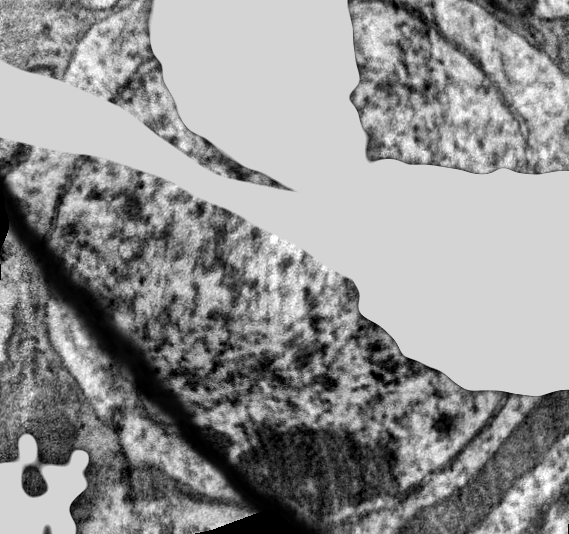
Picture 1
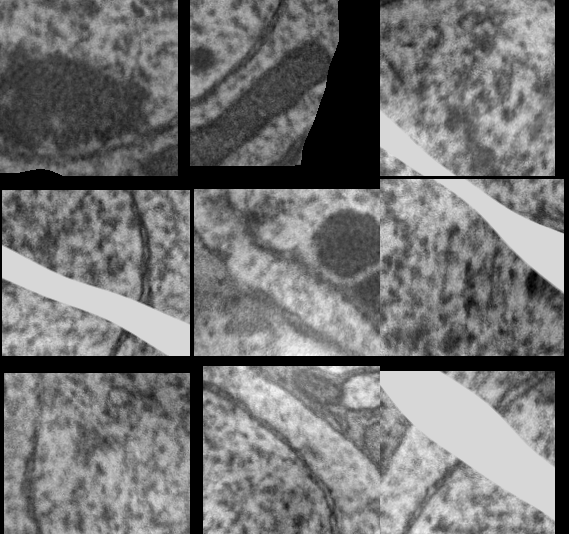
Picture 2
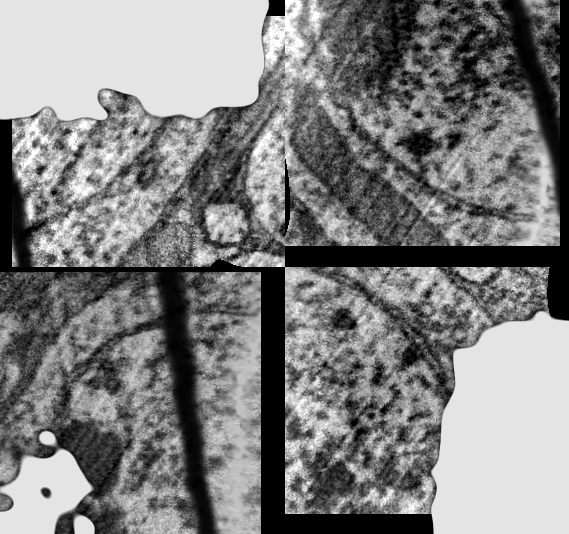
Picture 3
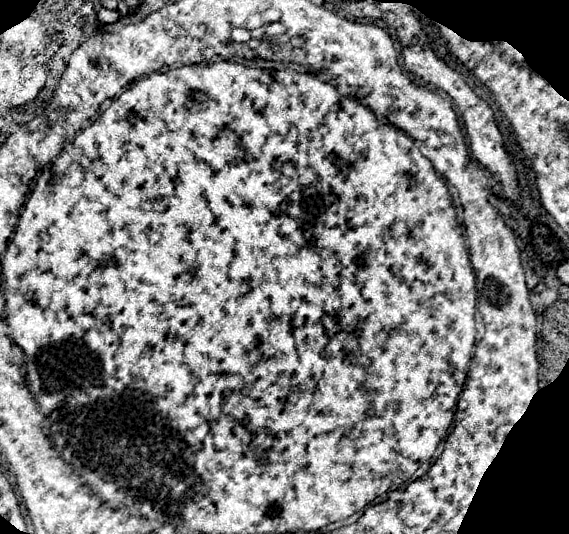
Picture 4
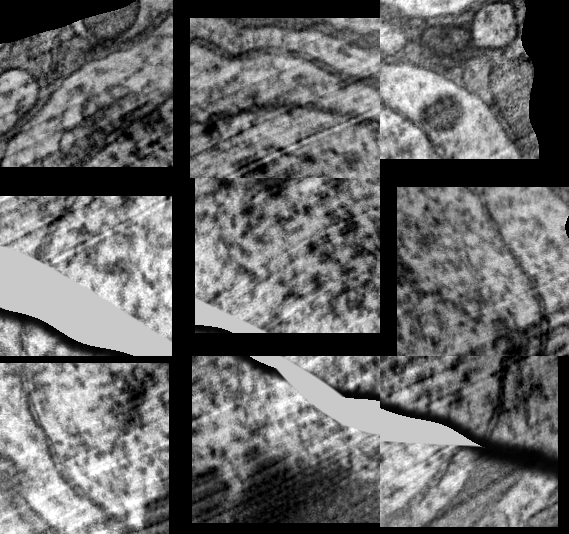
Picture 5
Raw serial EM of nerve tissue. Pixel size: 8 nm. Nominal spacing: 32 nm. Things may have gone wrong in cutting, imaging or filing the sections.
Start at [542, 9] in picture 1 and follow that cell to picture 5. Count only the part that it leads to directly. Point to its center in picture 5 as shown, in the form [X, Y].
[496, 27]

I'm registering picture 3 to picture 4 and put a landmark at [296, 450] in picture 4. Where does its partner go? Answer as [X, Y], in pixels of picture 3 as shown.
[485, 121]

